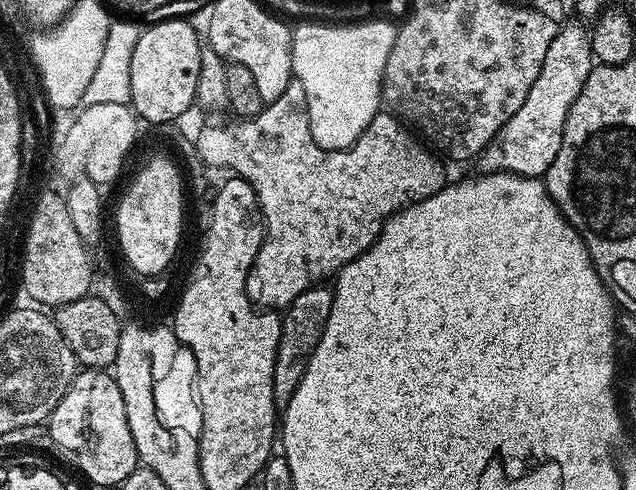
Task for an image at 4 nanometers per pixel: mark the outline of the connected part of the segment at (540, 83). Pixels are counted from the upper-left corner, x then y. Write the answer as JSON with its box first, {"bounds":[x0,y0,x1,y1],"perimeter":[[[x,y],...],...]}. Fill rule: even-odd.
{"bounds":[477,21,595,178],"perimeter":[[[569,21],[557,31],[549,51],[545,51],[545,59],[541,63],[541,75],[533,83],[533,87],[525,95],[525,103],[505,123],[505,127],[483,148],[477,158],[479,173],[517,173],[523,177],[542,178],[553,159],[557,159],[557,151],[561,151],[565,119],[569,115],[569,107],[576,101],[584,81],[595,66],[590,32]]]}

